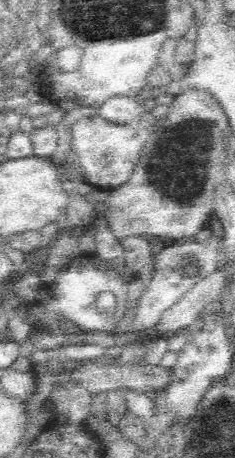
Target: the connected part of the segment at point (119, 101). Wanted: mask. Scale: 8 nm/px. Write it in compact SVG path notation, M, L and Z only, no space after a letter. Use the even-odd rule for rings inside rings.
M113 96L98 109L98 116L109 123L123 125L142 117L146 110L142 102L138 102L135 97Z

